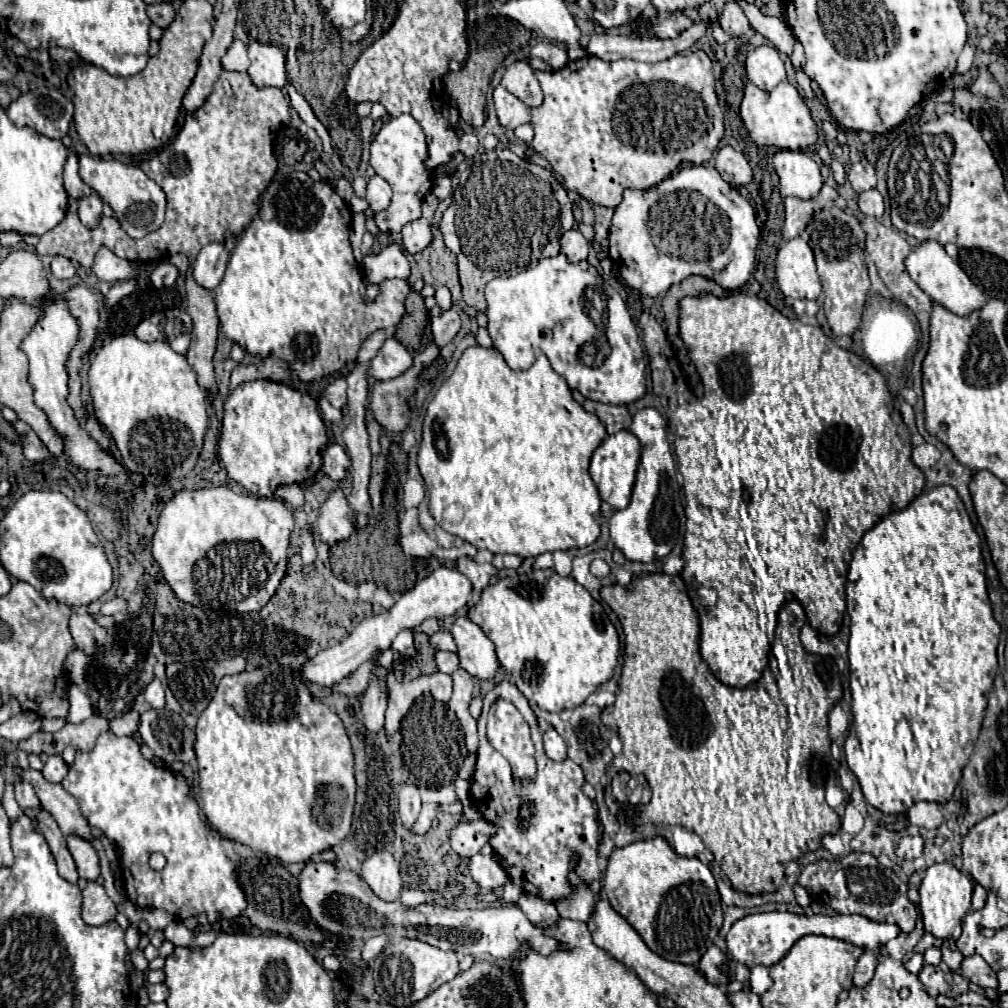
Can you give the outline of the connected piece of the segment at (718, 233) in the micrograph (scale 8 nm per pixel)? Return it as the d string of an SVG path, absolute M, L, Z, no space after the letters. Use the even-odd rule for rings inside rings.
M690 165L678 169L676 173L672 173L662 183L658 183L648 191L634 191L634 189L624 191L620 205L614 209L612 239L608 235L612 253L608 251L608 255L616 271L620 273L622 281L628 287L648 297L664 295L670 289L670 285L680 283L690 275L702 275L706 279L712 279L724 289L738 289L752 275L756 263L758 239L760 239L760 229L756 225L756 215L752 205L744 197L740 197L740 193L732 185L728 185L714 167ZM708 201L712 201L716 207L722 209L722 219L728 217L728 225L716 225L714 221L712 227L704 227L702 219Z

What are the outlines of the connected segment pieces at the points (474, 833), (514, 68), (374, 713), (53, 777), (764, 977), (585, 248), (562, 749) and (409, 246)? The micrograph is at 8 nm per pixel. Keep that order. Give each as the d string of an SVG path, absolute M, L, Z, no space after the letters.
M462 819L456 827L450 829L450 847L460 859L470 859L480 851L484 843L488 843L488 837L492 837L492 833L496 833L494 825L484 819Z
M516 61L510 65L502 77L502 85L530 107L536 107L542 101L542 89L534 85L532 67L526 61Z
M372 675L372 683L364 691L362 725L372 735L376 735L384 727L384 711L386 711L386 701L388 701L388 695L384 689L386 689L386 683Z
M50 755L50 759L44 763L44 769L42 769L44 777L52 783L62 783L62 779L66 777L68 773L68 765L64 763L62 755Z
M758 965L756 969L752 969L752 977L750 977L750 987L754 993L766 993L772 987L772 979L768 975L768 967Z
M578 229L566 231L560 239L560 245L562 245L562 251L566 253L566 257L572 263L584 261L588 257L588 251L590 251L590 243L584 239L584 235Z
M552 727L544 733L544 749L552 761L564 761L566 759L566 743Z
M428 193L428 197L424 199L424 205L422 205L420 221L412 221L412 223L404 225L404 229L402 229L404 253L416 255L428 247L428 243L432 241L430 225L432 225L432 215L434 215L436 207L438 207L438 197L434 193Z

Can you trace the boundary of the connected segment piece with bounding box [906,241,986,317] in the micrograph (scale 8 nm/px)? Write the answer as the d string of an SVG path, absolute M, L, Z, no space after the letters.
M924 241L920 247L914 247L912 253L906 259L906 269L910 273L910 277L914 279L914 283L928 295L932 297L934 303L946 307L948 311L960 315L960 317L968 317L970 313L978 311L984 307L986 303L986 295L982 293L980 287L976 287L970 277L960 269L960 265L956 263L956 259L952 259L944 247L936 241Z

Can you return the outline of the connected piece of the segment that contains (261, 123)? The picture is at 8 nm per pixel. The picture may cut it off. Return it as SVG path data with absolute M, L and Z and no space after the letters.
M222 71L218 83L214 85L212 95L206 99L206 103L192 115L186 115L184 127L172 141L172 145L158 151L150 161L144 161L140 167L144 173L154 179L168 197L168 209L166 209L166 221L164 225L148 233L144 239L132 239L128 237L118 221L114 217L104 217L100 223L100 229L84 229L76 213L68 213L60 225L50 229L40 237L40 243L36 245L38 255L64 255L70 257L70 261L80 263L82 267L92 265L92 257L96 255L96 249L100 245L108 245L118 257L128 261L160 261L168 255L184 253L188 259L194 259L198 251L212 243L220 241L224 243L228 235L240 235L248 223L258 215L258 199L266 191L268 183L276 174L278 161L275 156L272 141L276 131L282 125L290 125L290 99L284 95L278 87L256 87L248 73L238 71Z

